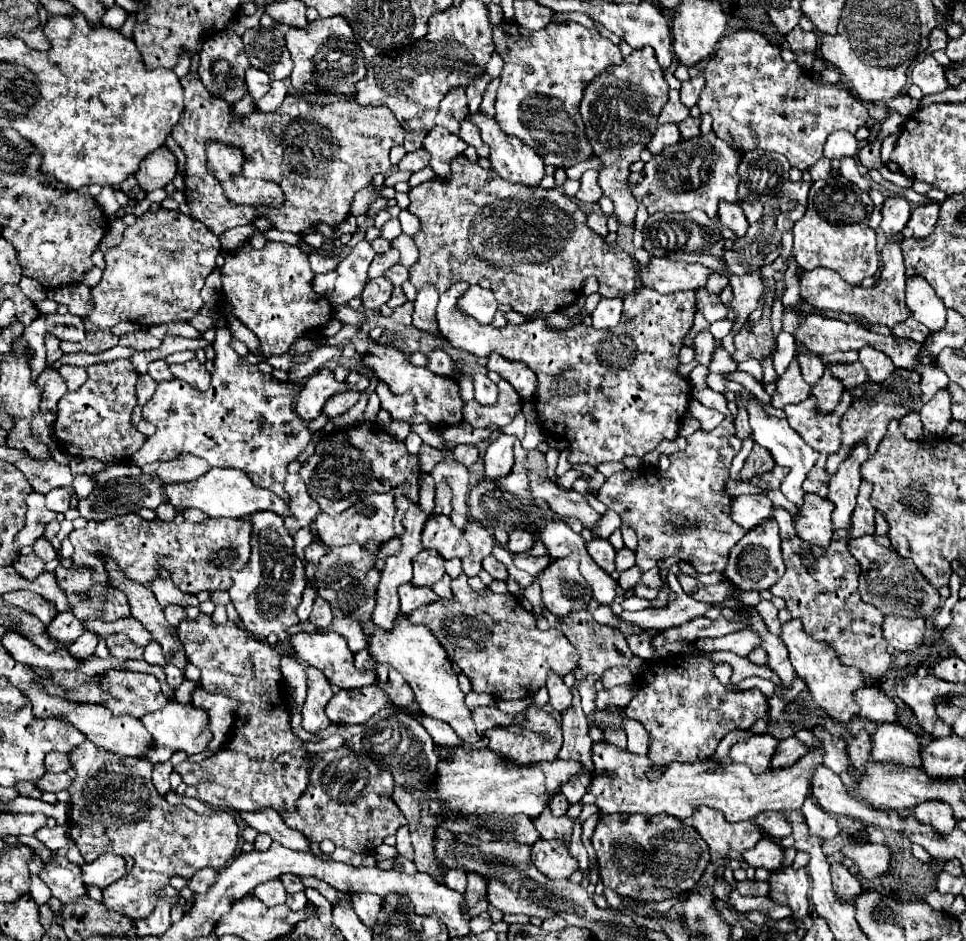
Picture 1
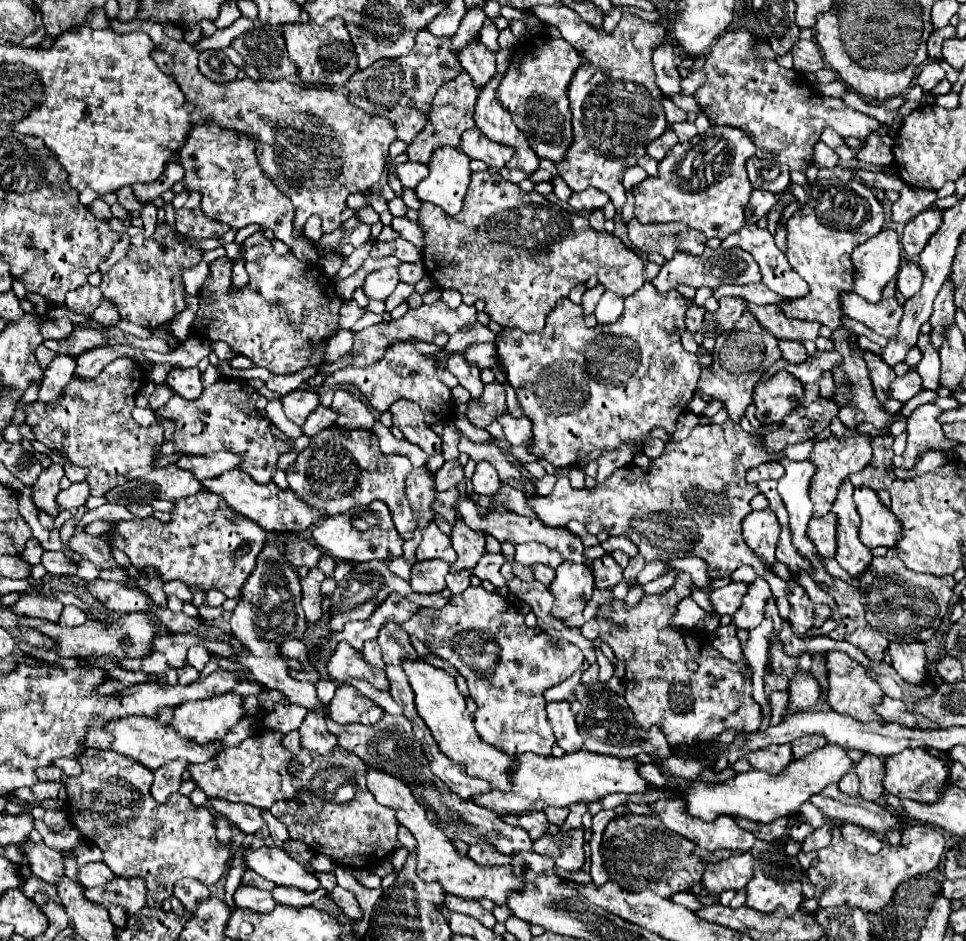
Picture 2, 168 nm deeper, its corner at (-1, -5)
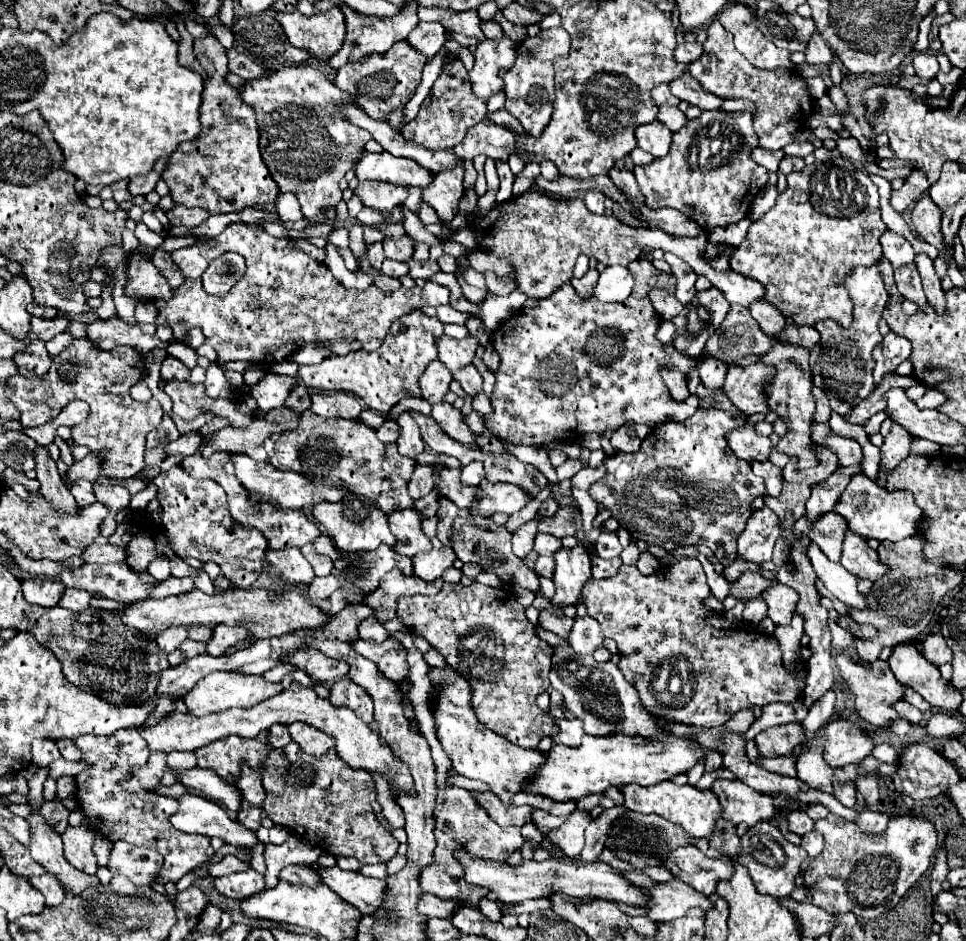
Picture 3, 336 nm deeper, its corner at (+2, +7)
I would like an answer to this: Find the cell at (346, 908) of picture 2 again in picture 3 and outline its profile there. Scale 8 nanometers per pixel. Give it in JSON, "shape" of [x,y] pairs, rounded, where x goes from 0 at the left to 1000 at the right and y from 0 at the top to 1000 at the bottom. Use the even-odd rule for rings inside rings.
{"shape":[[[297,920],[291,925],[289,933],[295,937],[301,937],[305,942],[320,942],[320,944],[334,939],[330,929],[326,925],[322,925],[322,920]]]}

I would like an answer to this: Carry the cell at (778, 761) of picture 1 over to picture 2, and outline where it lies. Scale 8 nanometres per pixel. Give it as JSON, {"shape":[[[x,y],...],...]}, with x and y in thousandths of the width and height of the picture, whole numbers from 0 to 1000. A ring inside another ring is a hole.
{"shape":[[[841,780],[841,782],[834,782],[834,784],[826,784],[826,786],[820,789],[822,806],[830,806],[832,801],[851,795],[853,791],[855,791],[855,784],[851,784],[851,780]]]}

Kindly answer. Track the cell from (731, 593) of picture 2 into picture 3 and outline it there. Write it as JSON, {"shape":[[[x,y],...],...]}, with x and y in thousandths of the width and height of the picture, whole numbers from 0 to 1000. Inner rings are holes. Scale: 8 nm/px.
{"shape":[[[769,608],[759,621],[755,631],[761,635],[782,635],[786,633],[790,627],[796,625],[796,616],[790,614],[786,608]]]}

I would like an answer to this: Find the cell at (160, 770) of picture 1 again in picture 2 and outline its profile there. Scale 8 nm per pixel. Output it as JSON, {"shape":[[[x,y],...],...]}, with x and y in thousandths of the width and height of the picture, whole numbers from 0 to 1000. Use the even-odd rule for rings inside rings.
{"shape":[[[174,810],[172,814],[159,818],[159,831],[155,835],[155,844],[164,854],[172,852],[174,846],[186,837],[188,820],[193,816],[195,816],[193,810]]]}

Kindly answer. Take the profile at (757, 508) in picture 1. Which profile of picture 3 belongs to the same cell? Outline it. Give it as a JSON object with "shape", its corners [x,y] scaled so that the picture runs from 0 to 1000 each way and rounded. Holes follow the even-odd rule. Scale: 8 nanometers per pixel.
{"shape":[[[792,538],[775,548],[773,559],[763,574],[763,587],[773,597],[788,599],[792,595],[798,595],[804,572],[806,572],[806,548]]]}

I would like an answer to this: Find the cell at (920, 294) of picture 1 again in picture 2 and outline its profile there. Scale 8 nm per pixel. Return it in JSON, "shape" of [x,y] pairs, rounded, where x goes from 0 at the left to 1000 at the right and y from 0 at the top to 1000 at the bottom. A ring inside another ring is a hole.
{"shape":[[[936,274],[936,278],[932,281],[928,300],[930,300],[930,310],[942,317],[954,306],[954,287],[950,285],[948,278],[944,278],[942,274]]]}

